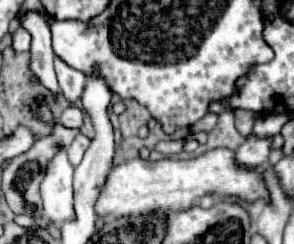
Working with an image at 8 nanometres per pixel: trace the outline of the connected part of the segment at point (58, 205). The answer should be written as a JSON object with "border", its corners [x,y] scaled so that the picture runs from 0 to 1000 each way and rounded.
{"border":[[[204,623],[184,639],[163,680],[163,713],[136,754],[150,877],[184,918],[218,918],[245,902],[245,713],[252,680],[231,664],[224,631]]]}

